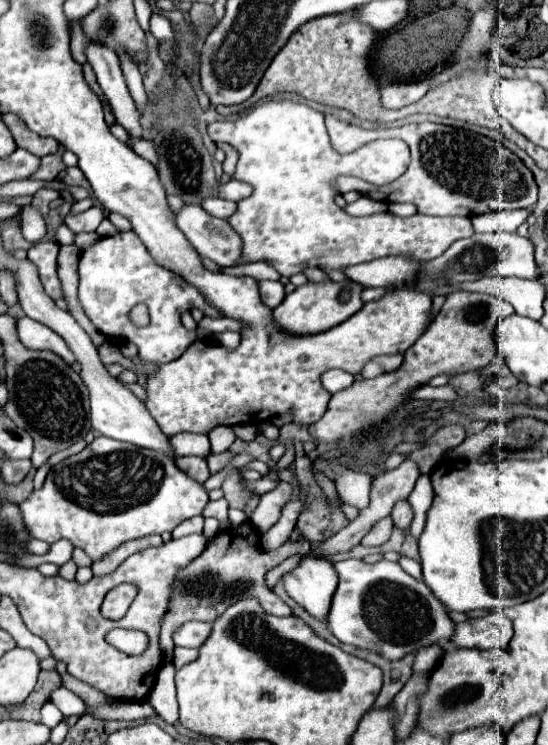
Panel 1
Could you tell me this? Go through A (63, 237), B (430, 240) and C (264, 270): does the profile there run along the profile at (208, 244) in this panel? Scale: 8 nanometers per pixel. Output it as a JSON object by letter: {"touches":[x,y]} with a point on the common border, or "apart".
{"A":"apart","B":{"touches":[240,237]},"C":{"touches":[232,266]}}

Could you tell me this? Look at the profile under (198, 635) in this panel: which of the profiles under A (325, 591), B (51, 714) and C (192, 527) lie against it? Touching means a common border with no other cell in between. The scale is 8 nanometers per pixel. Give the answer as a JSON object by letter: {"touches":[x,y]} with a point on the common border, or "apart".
{"A":"apart","B":"apart","C":"apart"}

